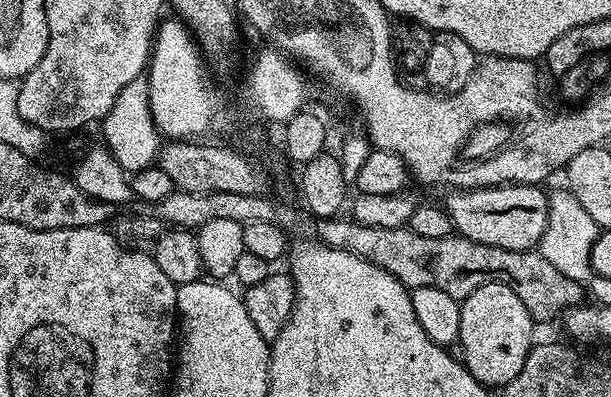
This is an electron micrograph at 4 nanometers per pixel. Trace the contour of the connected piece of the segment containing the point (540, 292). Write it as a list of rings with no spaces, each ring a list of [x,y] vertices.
[[[332,217],[318,220],[314,224],[316,226],[313,231],[314,238],[333,249],[348,251],[385,269],[385,273],[391,273],[393,277],[397,277],[397,281],[401,281],[401,285],[405,285],[409,289],[431,286],[433,289],[441,290],[450,297],[462,301],[469,297],[469,293],[473,293],[473,289],[477,289],[481,285],[490,283],[509,285],[509,289],[513,289],[513,293],[517,293],[517,297],[521,297],[525,309],[529,309],[531,318],[536,321],[555,318],[558,320],[564,312],[582,300],[579,299],[582,295],[585,295],[584,288],[579,283],[569,281],[569,277],[565,277],[565,273],[557,273],[557,268],[549,265],[549,261],[545,261],[545,257],[535,249],[529,251],[497,249],[497,245],[481,245],[477,241],[469,241],[458,233],[445,237],[421,237],[421,233],[413,233],[410,226],[381,229],[381,225],[365,225],[355,222],[351,217],[343,218]]]

